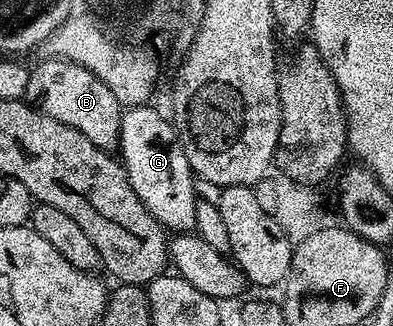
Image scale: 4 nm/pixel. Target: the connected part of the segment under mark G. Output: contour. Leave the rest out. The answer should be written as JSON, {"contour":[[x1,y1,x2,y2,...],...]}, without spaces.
{"contour":[[149,104,131,106,122,113,119,161,125,167,131,188,135,188,135,196,143,200,147,212,155,216,157,223,174,235,187,234,197,229,195,204,199,191,193,187,195,175,172,121,151,107]]}

